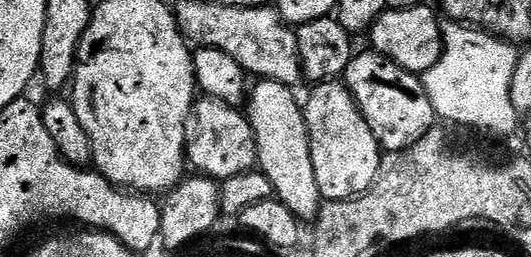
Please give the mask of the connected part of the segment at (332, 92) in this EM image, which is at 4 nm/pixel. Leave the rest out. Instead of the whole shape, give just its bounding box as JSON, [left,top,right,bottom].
[303,81,383,202]

